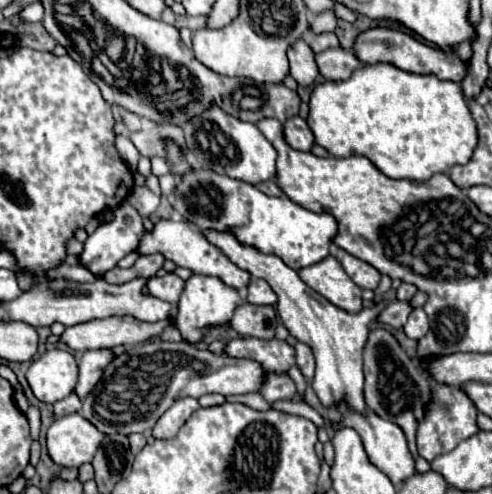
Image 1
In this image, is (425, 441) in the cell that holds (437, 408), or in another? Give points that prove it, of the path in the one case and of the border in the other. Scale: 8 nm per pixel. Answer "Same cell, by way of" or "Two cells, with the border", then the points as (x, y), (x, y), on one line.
Same cell, by way of (427, 423)

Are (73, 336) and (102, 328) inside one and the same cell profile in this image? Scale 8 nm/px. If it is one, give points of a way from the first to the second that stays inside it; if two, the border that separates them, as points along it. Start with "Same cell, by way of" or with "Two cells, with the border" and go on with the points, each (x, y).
Same cell, by way of (86, 330)

